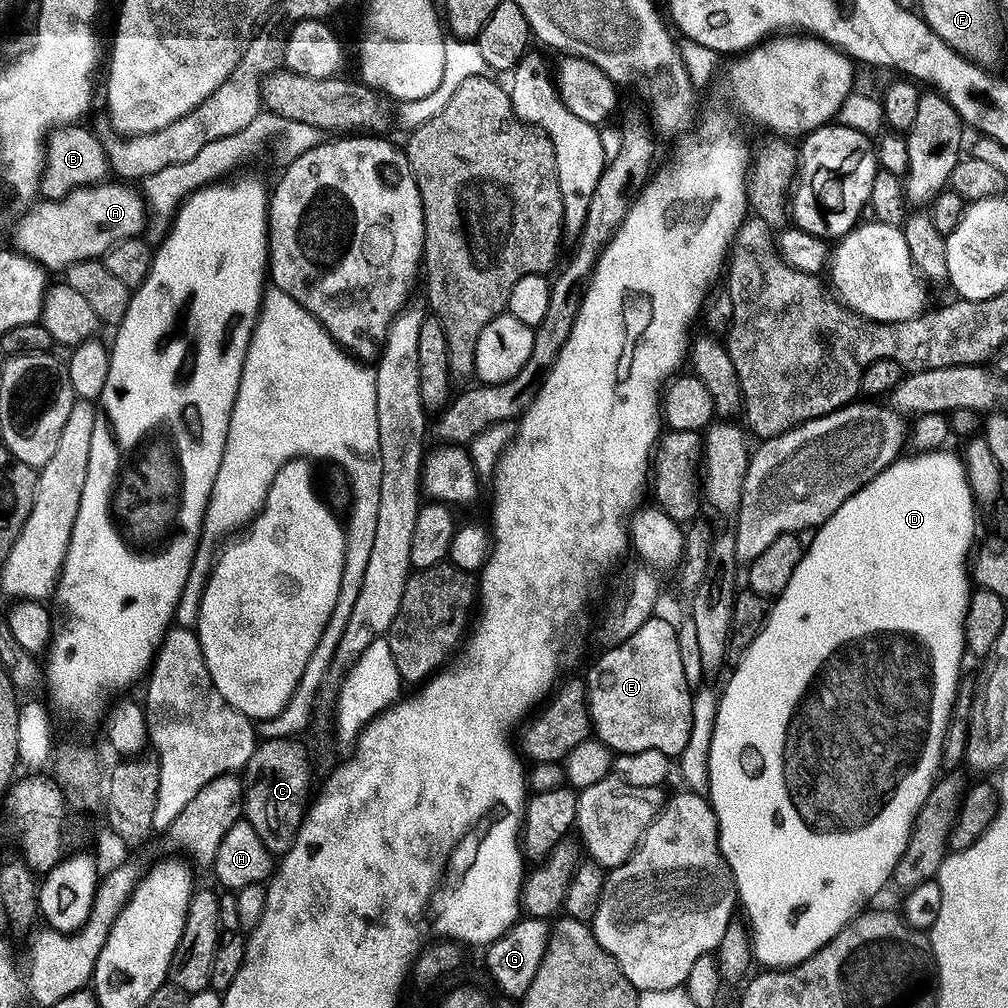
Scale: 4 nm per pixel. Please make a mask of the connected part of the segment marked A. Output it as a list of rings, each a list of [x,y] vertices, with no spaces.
[[[108,183],[87,184],[60,200],[41,199],[33,203],[11,229],[15,251],[35,260],[45,270],[66,270],[74,262],[103,257],[119,240],[139,237],[146,227],[143,195],[127,183]]]

